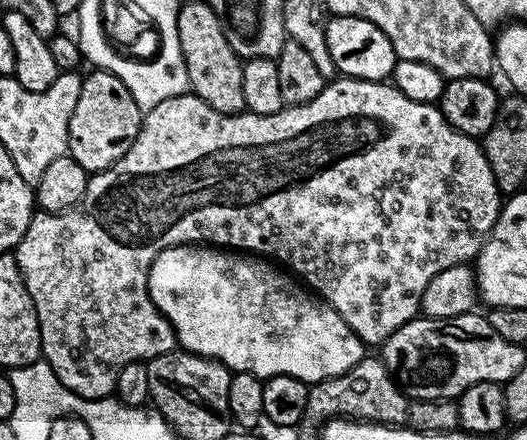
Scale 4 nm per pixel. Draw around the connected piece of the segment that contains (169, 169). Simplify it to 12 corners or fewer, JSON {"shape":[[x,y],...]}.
{"shape":[[339,76],[187,91],[16,256],[42,357],[109,397],[176,348],[168,247],[273,259],[363,346],[473,262],[475,138]]}

